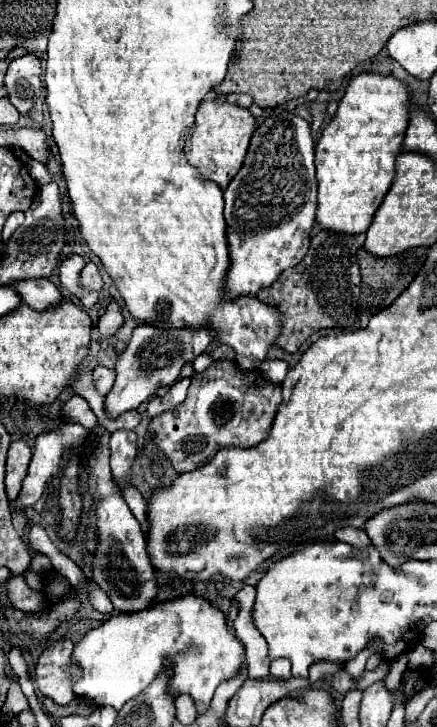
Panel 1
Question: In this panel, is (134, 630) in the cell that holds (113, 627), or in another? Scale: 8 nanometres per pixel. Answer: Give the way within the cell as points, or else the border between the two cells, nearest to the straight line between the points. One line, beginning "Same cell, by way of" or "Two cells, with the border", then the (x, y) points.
Same cell, by way of (124, 627)

